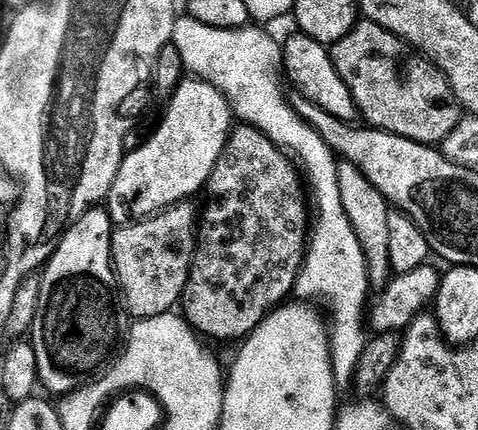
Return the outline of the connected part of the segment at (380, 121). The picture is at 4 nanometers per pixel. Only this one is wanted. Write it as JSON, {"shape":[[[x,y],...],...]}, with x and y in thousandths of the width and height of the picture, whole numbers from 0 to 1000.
{"shape":[[[755,47],[747,51],[741,67],[730,74],[724,84],[715,84],[711,98],[701,98],[690,112],[690,123],[695,128],[695,147],[699,158],[707,167],[707,177],[724,195],[724,205],[732,205],[732,223],[741,223],[741,242],[749,258],[751,272],[755,277],[764,274],[768,291],[780,302],[805,302],[810,312],[831,312],[841,316],[849,326],[866,326],[868,330],[879,330],[885,340],[912,340],[929,328],[929,321],[941,316],[952,302],[952,293],[958,291],[967,277],[967,249],[960,237],[956,237],[950,214],[941,205],[941,195],[933,186],[933,177],[925,165],[914,158],[914,153],[904,151],[893,135],[870,123],[860,107],[845,105],[837,95],[833,84],[824,84],[808,65],[799,65],[791,56],[768,47]]]}

